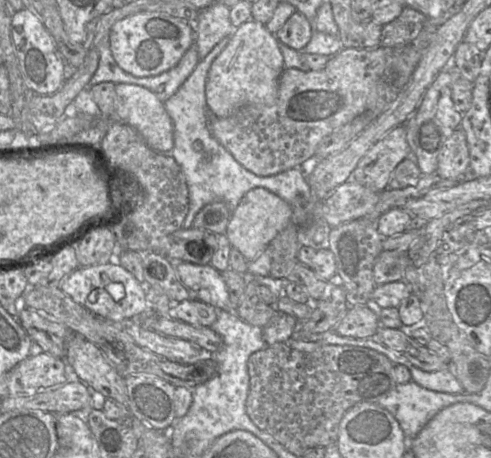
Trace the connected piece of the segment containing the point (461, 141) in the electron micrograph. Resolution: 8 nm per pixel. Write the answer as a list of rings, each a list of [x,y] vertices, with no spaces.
[[[459,127],[446,140],[438,156],[437,175],[442,178],[463,181],[468,176],[469,150],[464,131]]]

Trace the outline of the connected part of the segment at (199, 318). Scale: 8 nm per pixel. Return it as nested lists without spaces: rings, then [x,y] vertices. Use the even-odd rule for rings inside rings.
[[[197,299],[169,301],[168,316],[193,326],[210,327],[217,319],[217,310]]]

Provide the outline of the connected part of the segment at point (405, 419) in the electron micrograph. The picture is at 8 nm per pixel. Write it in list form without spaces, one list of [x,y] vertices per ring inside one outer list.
[[[410,381],[397,384],[377,404],[395,417],[409,441],[442,409],[460,402],[475,404],[470,397],[471,393],[437,392]]]

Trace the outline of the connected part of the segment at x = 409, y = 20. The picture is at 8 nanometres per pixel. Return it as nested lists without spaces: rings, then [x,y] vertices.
[[[404,6],[401,14],[383,25],[380,46],[407,46],[423,28],[427,17],[409,6]]]

